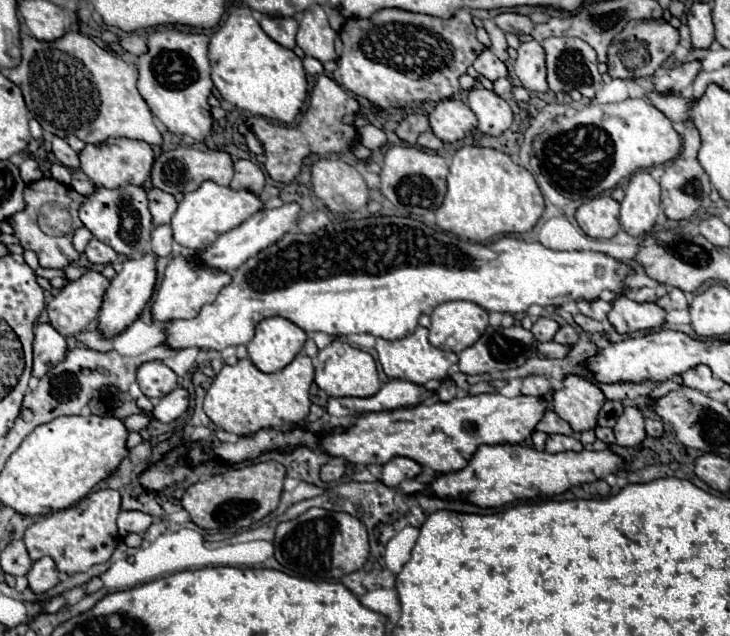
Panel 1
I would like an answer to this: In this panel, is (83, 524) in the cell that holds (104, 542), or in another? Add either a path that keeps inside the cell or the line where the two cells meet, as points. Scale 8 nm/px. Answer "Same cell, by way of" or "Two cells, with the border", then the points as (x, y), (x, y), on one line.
Same cell, by way of (103, 534), (94, 524)

